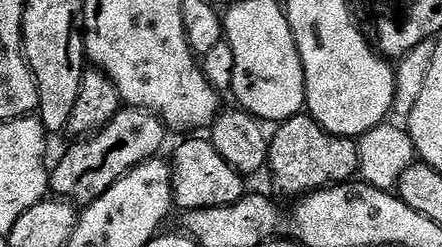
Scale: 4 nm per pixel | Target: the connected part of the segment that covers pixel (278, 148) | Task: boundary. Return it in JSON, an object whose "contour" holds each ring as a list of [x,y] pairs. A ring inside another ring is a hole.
{"contour":[[[300,113],[282,122],[269,143],[269,159],[267,167],[272,171],[273,181],[276,187],[285,195],[294,197],[306,196],[320,189],[329,188],[332,185],[346,184],[350,182],[360,170],[360,148],[352,138],[337,137],[326,132],[313,117],[307,113]]]}

